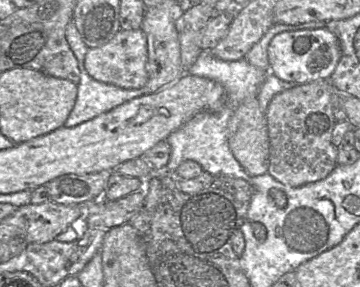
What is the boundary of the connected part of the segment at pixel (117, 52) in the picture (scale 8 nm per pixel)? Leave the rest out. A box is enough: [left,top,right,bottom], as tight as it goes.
[84,28,148,89]

